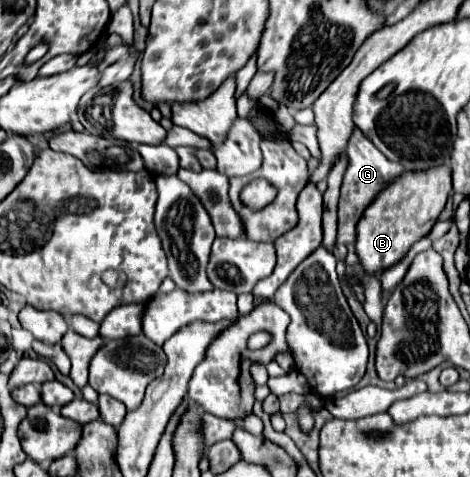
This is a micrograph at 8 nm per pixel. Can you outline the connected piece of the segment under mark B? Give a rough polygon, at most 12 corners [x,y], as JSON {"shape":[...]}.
{"shape":[[451,169],[407,171],[357,221],[371,275],[431,233]]}

